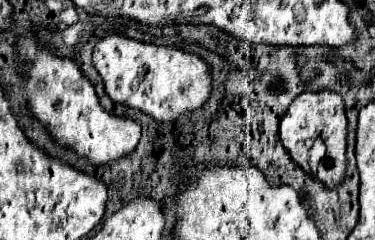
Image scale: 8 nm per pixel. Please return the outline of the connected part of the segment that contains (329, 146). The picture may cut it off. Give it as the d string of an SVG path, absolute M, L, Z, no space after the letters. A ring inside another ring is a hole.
M320 90L316 94L300 94L298 98L294 98L294 102L290 104L290 108L286 110L286 114L280 120L280 140L286 148L286 152L290 154L290 158L304 172L312 174L326 186L336 186L336 182L340 182L340 178L344 178L344 162L346 162L346 156L344 156L346 154L346 116L344 116L344 104L342 104L340 94ZM318 134L322 134L322 138L326 142L326 156L318 164L316 172L312 174L312 170L306 162L306 156Z

